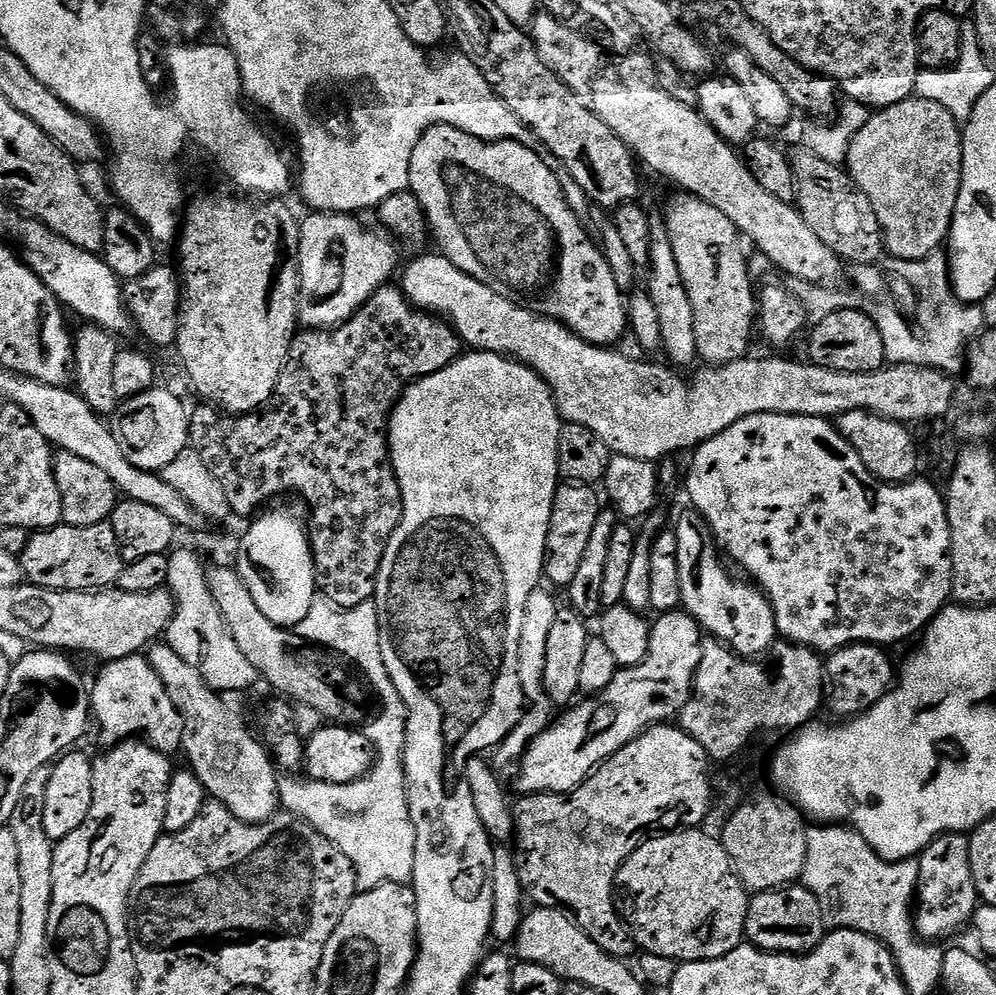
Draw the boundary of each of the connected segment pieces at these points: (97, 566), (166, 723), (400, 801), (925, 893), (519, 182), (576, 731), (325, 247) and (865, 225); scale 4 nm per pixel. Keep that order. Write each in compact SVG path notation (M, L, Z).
M59 523L55 528L29 535L26 550L18 557L24 580L55 592L91 592L111 588L119 581L125 561L111 523L75 528Z
M143 655L110 660L96 676L96 685L90 688L90 712L100 723L104 746L120 743L129 738L143 738L160 752L179 753L183 742L183 720Z
M318 598L310 606L310 614L302 618L298 636L300 640L306 640L304 642L339 654L345 661L353 660L380 695L384 709L380 717L366 728L376 761L362 779L352 784L299 784L296 778L284 778L279 781L279 803L283 811L317 828L329 842L338 846L338 850L342 850L342 854L346 854L346 858L350 858L356 871L357 889L377 888L379 884L408 884L414 870L416 845L416 827L410 818L408 790L404 782L404 736L408 733L408 712L382 662L375 599L362 602L362 606L338 608L326 599Z
M947 832L939 836L920 853L920 873L912 909L912 923L916 935L925 942L944 942L963 924L967 925L975 916L978 897L974 878L970 870L969 837L959 832Z
M439 124L433 128L427 128L418 138L418 146L414 146L414 154L410 158L410 178L408 186L413 196L418 198L418 202L424 208L424 214L428 218L428 227L431 235L440 239L442 255L458 270L462 270L467 276L473 276L478 282L490 286L498 294L508 297L524 305L529 313L540 318L557 320L559 324L564 324L571 332L578 334L587 344L598 344L601 346L616 346L623 336L629 331L628 309L626 307L625 293L618 288L614 280L613 271L607 265L607 260L603 252L594 243L589 229L576 217L573 205L567 196L564 195L564 184L556 177L557 169L543 155L536 153L535 147L527 144L519 144L513 140L479 140L454 126Z
M677 610L665 612L655 617L651 625L652 633L648 643L648 653L642 663L633 668L617 671L615 678L606 686L606 690L589 695L571 707L560 717L553 719L543 732L528 744L522 759L519 761L520 773L516 776L516 788L525 797L537 794L567 794L573 792L579 784L584 783L600 765L606 763L618 750L622 750L634 738L638 738L654 724L662 724L679 717L692 694L692 680L700 665L702 647L702 629L687 612Z
M312 212L303 217L299 323L305 329L332 330L347 323L376 291L393 279L397 248L393 237L383 231L367 232L360 220L363 219L342 212Z
M805 150L791 153L790 159L792 173L796 176L794 204L802 218L806 218L806 226L810 226L845 265L875 265L886 251L882 226L866 194L841 165L823 161Z

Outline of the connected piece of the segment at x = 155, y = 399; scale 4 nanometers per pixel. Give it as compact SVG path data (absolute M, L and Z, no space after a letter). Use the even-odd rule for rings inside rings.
M154 386L150 391L144 391L130 400L123 401L112 418L112 429L122 452L131 464L138 466L144 472L159 472L178 458L178 454L187 451L190 444L189 422L191 420L189 409L184 406L185 401L170 393L167 387Z

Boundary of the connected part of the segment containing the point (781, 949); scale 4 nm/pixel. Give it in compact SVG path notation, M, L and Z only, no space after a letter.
M803 886L775 888L773 892L757 892L748 902L744 934L747 943L762 952L775 952L777 954L807 954L813 952L824 941L826 935L822 906L818 906L818 898L814 898L814 894L810 894L810 890Z

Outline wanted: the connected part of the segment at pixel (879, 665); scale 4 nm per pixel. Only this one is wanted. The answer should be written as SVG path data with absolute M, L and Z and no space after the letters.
M851 644L839 648L824 660L826 692L832 708L840 718L855 718L873 708L891 689L894 683L892 660L879 644Z

